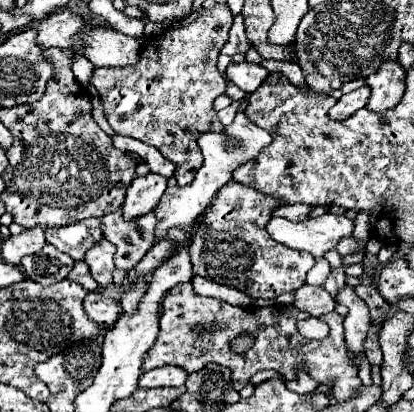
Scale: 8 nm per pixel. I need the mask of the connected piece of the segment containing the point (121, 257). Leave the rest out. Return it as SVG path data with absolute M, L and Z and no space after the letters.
M121 209L109 213L103 221L103 237L117 247L115 265L121 271L131 271L155 243L155 215L147 213L135 221L123 221Z

